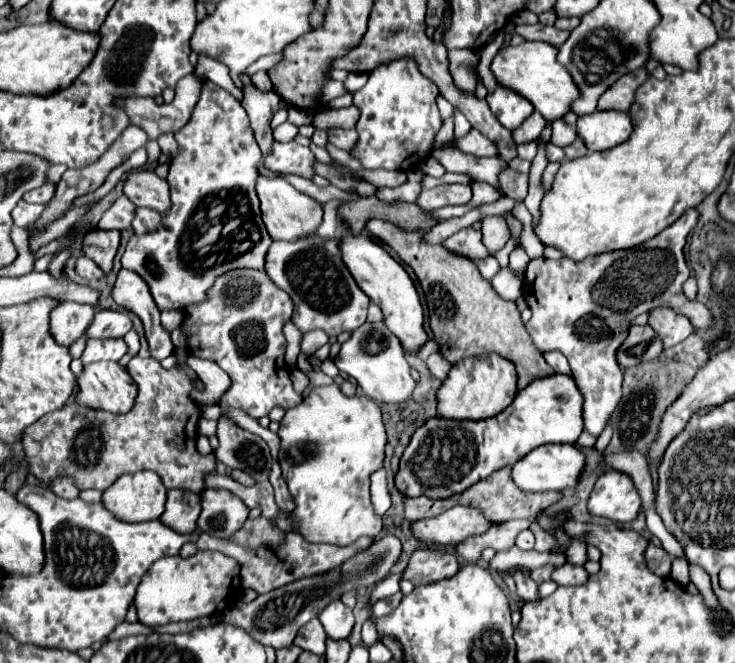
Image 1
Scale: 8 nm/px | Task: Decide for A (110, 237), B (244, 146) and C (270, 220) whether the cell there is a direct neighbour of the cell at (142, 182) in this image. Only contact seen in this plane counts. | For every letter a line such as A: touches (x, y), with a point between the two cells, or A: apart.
A: apart
B: touches (170, 197)
C: apart

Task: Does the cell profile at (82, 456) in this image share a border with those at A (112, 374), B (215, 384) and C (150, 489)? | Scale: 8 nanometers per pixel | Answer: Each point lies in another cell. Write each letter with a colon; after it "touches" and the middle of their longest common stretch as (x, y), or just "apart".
A: touches (107, 410)
B: touches (193, 399)
C: touches (138, 471)

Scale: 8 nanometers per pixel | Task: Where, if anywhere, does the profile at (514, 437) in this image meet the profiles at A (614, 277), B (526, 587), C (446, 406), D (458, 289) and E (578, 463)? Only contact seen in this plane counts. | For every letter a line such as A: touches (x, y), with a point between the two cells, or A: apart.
A: touches (582, 399)
B: apart
C: touches (478, 419)
D: touches (536, 379)
E: touches (539, 446)

